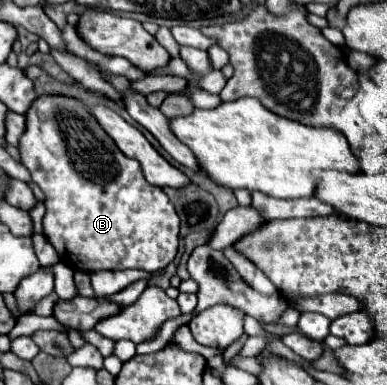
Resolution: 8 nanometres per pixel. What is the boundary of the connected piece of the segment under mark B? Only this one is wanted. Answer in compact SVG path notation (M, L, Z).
M45 95L45 97L35 99L35 103L31 105L31 111L25 117L27 117L27 131L21 135L21 161L31 171L33 181L47 195L47 201L45 201L47 213L45 213L45 219L43 219L43 229L45 229L45 239L59 251L59 257L67 265L75 267L77 271L85 271L85 273L93 273L93 271L101 271L101 269L111 269L111 271L141 269L141 271L147 271L147 273L155 273L155 271L167 267L175 259L177 247L179 247L179 217L175 213L175 207L171 207L171 201L167 199L163 189L151 187L151 183L147 183L147 179L143 179L143 173L139 171L139 163L135 163L135 159L127 159L115 147L111 137L99 127L99 123L95 123L95 119L87 111L87 107L81 101L71 99L71 97Z

